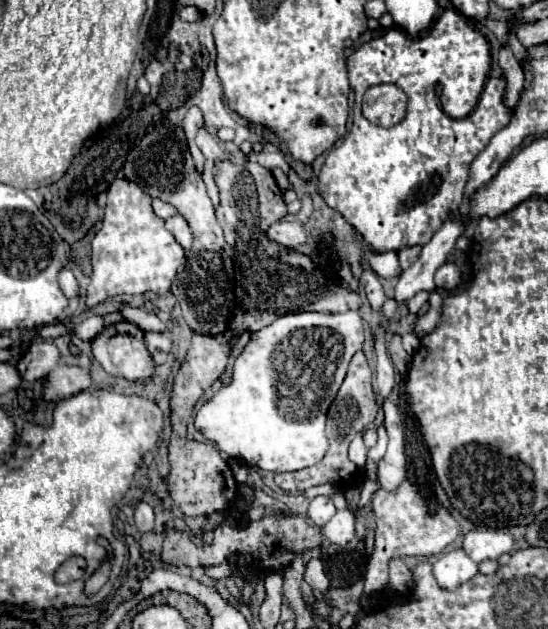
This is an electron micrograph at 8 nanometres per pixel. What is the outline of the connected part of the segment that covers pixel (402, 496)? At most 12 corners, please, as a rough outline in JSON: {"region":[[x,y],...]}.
{"region":[[405,479],[373,495],[375,551],[363,587],[389,587],[391,559],[437,555],[459,535]]}

